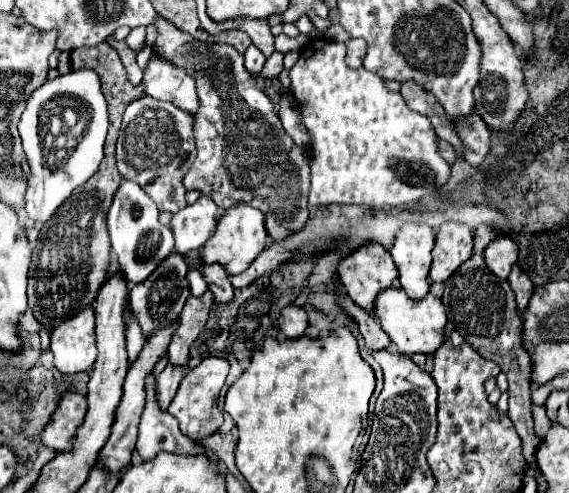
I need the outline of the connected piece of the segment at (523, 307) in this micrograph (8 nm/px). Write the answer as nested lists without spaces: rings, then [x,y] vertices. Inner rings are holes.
[[[514,265],[512,267],[512,273],[508,275],[508,283],[516,295],[516,307],[518,307],[518,317],[524,321],[526,319],[526,311],[528,311],[528,303],[530,303],[530,297],[534,293],[534,285],[532,281],[526,277],[526,273]]]

